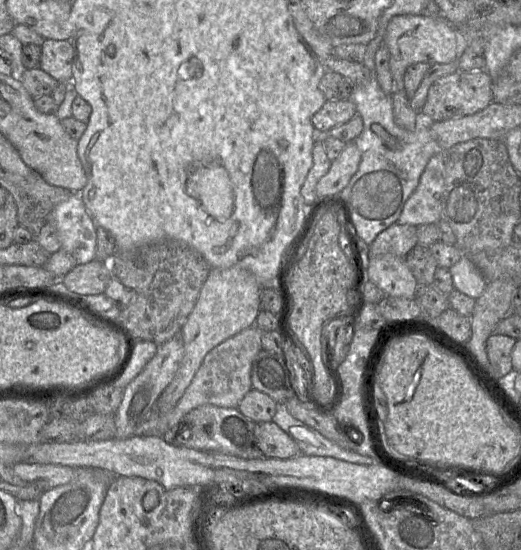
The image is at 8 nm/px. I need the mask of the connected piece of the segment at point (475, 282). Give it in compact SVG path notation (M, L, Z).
M463 255L448 270L452 276L455 290L475 300L483 294L488 282L469 256Z

